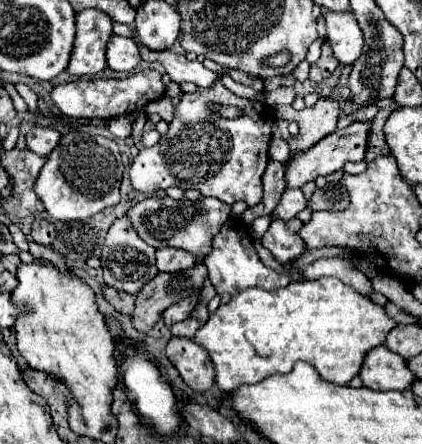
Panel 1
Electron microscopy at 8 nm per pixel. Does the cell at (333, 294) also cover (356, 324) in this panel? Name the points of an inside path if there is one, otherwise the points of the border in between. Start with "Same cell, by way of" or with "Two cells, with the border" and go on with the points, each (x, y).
Same cell, by way of (345, 309)

